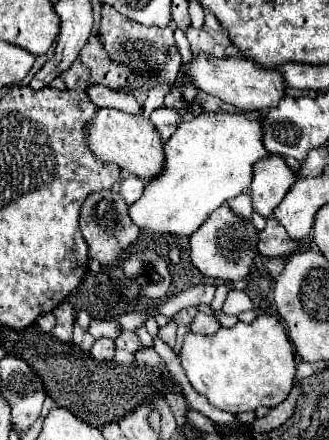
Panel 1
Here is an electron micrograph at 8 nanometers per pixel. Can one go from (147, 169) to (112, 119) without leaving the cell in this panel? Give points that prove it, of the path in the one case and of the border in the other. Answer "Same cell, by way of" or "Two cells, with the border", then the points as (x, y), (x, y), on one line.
Same cell, by way of (128, 146)

